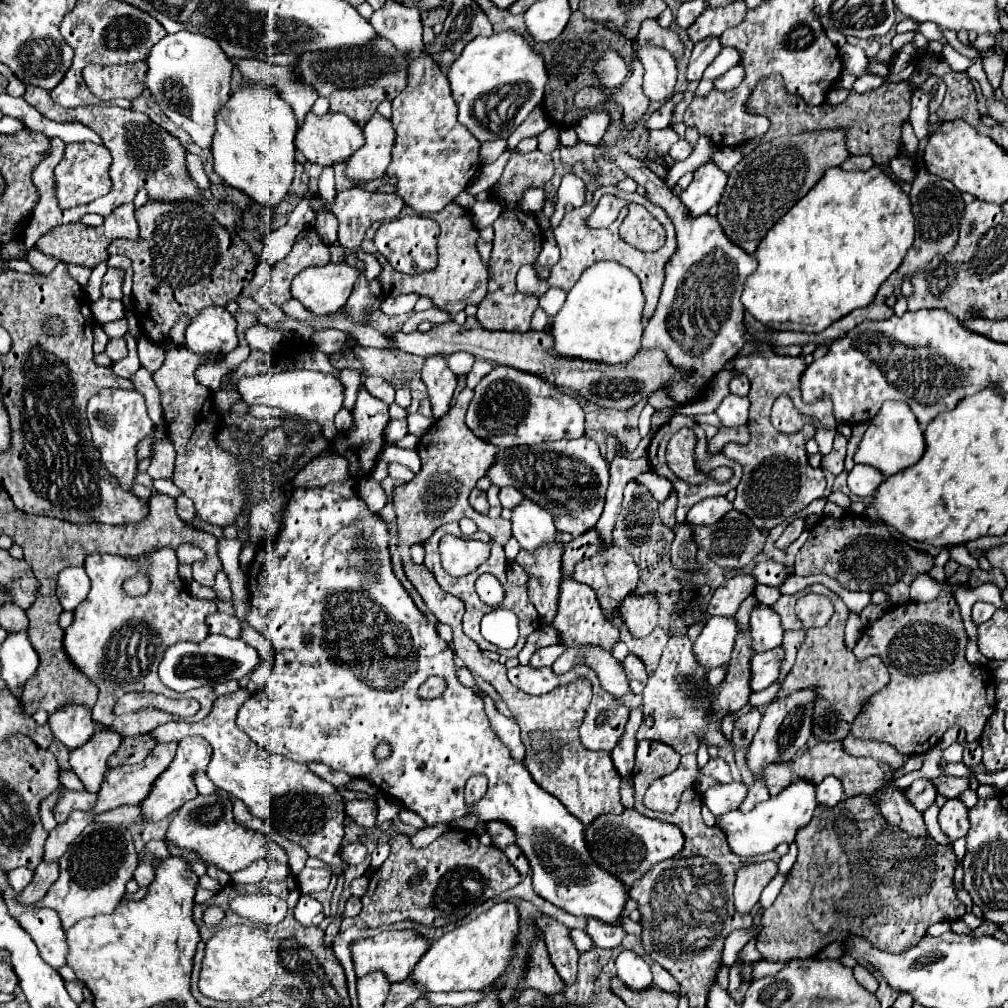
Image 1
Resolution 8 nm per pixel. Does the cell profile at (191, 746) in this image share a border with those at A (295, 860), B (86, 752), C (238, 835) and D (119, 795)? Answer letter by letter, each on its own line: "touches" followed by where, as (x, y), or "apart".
A: apart
B: apart
C: touches (186, 802)
D: touches (160, 775)

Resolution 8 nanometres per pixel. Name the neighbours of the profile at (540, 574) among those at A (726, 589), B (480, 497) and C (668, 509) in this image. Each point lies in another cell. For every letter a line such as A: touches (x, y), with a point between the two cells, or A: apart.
A: apart
B: apart
C: apart

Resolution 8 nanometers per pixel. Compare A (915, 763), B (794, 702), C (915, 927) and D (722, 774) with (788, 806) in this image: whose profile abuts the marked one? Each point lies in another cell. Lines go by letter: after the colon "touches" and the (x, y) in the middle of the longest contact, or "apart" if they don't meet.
A: apart
B: touches (754, 806)
C: touches (806, 824)
D: apart

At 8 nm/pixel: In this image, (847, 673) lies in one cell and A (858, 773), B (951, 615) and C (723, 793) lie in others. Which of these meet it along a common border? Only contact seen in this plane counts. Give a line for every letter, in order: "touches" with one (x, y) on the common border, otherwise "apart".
A: touches (830, 741)
B: touches (877, 691)
C: apart

